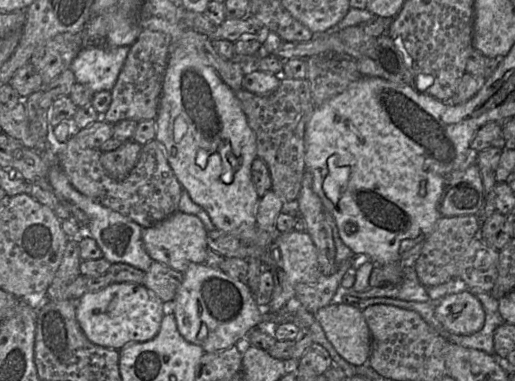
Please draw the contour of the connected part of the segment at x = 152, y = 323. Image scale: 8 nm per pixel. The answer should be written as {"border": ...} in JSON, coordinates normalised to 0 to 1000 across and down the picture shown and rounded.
{"border":[[[216,743],[206,756],[163,772],[148,795],[148,835],[171,892],[217,919],[235,919],[243,906],[295,892],[311,866],[318,827],[318,795],[278,745],[264,743]]]}

